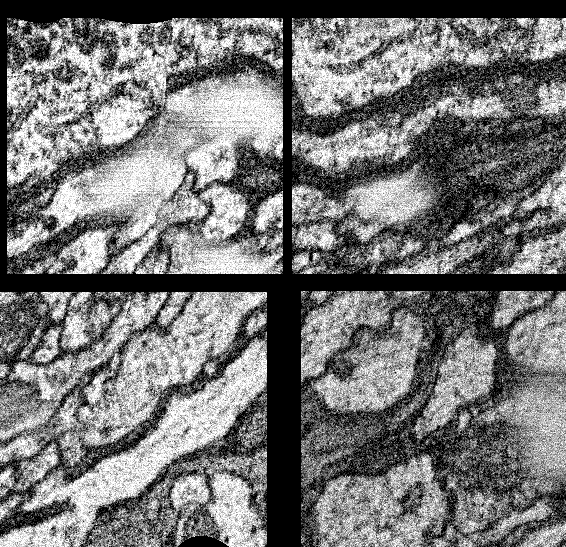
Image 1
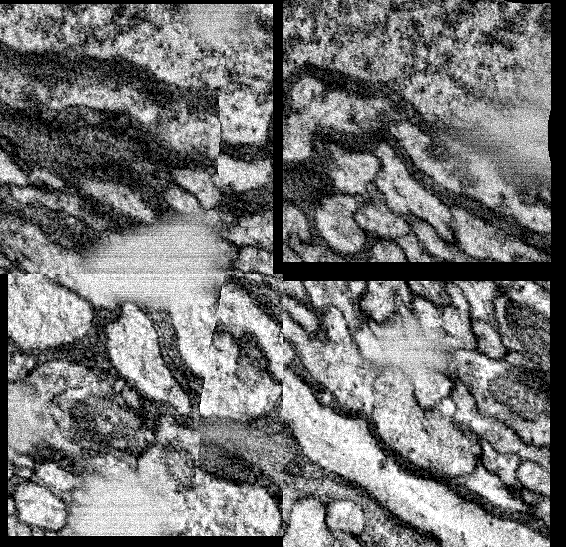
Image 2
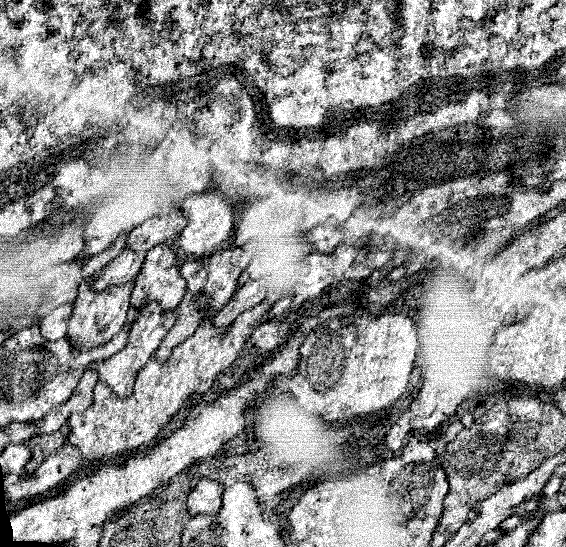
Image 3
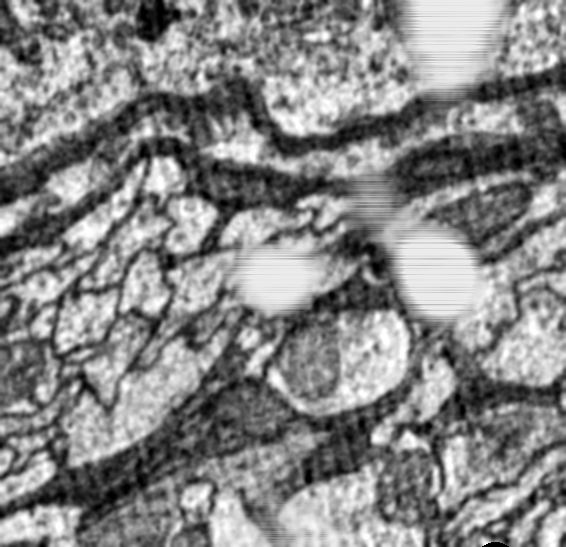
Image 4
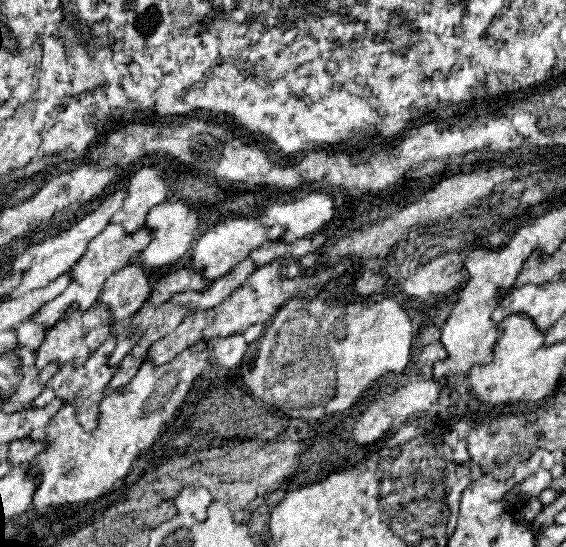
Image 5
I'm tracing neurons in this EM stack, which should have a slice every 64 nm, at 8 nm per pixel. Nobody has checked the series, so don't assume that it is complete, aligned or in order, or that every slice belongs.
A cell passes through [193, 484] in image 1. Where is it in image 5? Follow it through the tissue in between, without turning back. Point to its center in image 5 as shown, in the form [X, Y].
[195, 500]

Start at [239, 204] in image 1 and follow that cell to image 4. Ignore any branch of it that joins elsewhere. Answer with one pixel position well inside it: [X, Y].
[194, 217]

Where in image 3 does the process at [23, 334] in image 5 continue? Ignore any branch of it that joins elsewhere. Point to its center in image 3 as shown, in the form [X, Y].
[54, 327]

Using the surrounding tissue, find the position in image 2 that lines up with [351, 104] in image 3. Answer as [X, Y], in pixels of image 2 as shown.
[200, 93]

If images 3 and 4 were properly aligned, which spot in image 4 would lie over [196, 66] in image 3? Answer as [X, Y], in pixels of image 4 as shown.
[203, 69]

